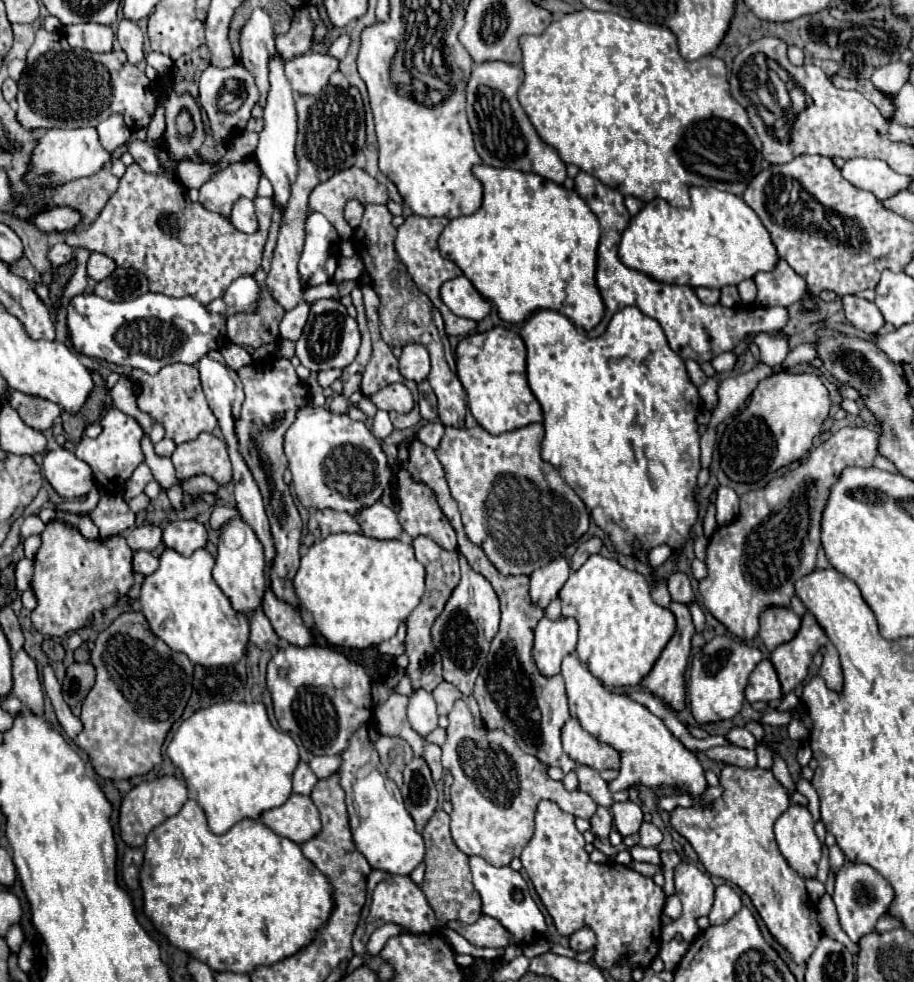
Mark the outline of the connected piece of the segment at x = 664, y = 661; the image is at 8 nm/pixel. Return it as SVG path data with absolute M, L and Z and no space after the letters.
M672 601L672 603L670 603L670 611L676 615L676 621L678 621L676 633L674 633L674 637L668 641L668 645L664 647L664 651L662 651L662 655L658 657L654 669L652 669L650 675L642 681L642 685L644 685L650 693L662 697L662 699L664 699L666 703L670 703L674 709L682 709L682 707L684 707L684 693L686 693L686 689L684 689L684 669L686 669L688 657L690 657L690 641L692 641L692 635L696 633L696 629L694 629L690 611L688 611L688 607L686 607L684 603Z

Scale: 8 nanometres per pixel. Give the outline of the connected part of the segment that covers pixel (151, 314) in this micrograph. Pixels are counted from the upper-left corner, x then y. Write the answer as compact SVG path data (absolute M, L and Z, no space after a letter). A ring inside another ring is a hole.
M246 275L236 279L224 293L224 299L216 299L210 305L200 305L196 299L192 297L168 297L162 293L146 293L134 301L124 301L124 303L112 303L106 301L94 293L84 293L84 295L76 295L76 299L72 299L72 303L68 305L68 335L70 341L74 345L74 349L78 353L84 353L88 357L96 357L96 359L104 359L108 363L114 365L122 365L122 367L136 367L142 369L146 373L158 373L164 365L170 363L198 363L202 355L206 355L212 349L222 349L224 345L224 337L226 337L226 319L234 313L240 311L254 311L258 301L258 285L256 281Z

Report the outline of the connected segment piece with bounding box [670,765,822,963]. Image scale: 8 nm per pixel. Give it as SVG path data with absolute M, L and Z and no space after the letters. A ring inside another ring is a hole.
M724 765L720 771L720 787L724 789L720 799L714 799L710 805L702 807L676 807L670 813L670 823L672 827L688 839L688 843L694 847L698 853L702 865L710 875L728 879L736 883L744 893L750 895L754 907L758 909L760 917L764 919L768 931L792 953L796 963L808 961L810 955L814 953L820 937L822 937L822 927L818 925L816 919L816 907L810 901L806 887L804 887L804 877L800 877L784 859L782 851L778 849L776 837L774 837L774 821L780 813L784 813L790 805L790 793L788 789L774 777L770 769L754 767L754 769L742 769L736 765Z

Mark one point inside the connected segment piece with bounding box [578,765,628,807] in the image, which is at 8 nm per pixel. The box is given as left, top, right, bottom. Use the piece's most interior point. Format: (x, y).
(590, 781)

